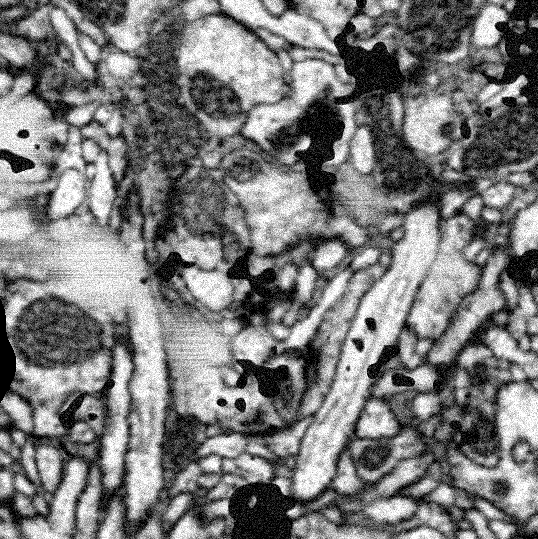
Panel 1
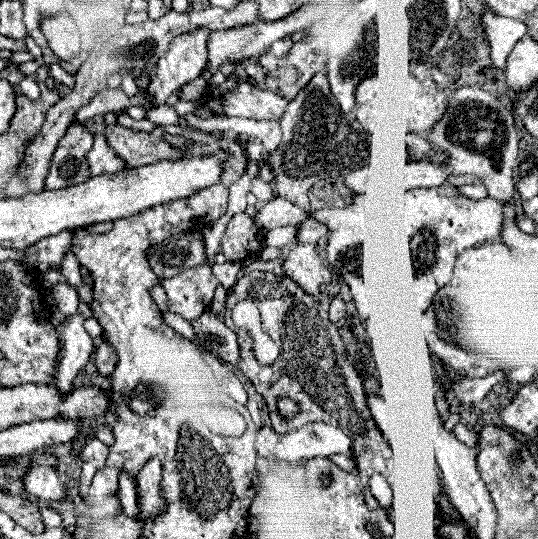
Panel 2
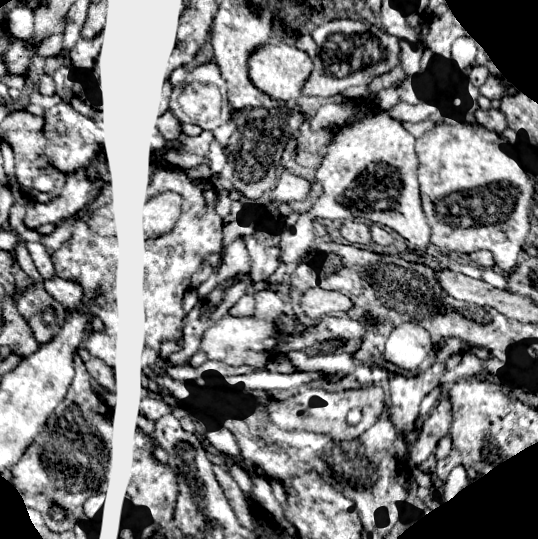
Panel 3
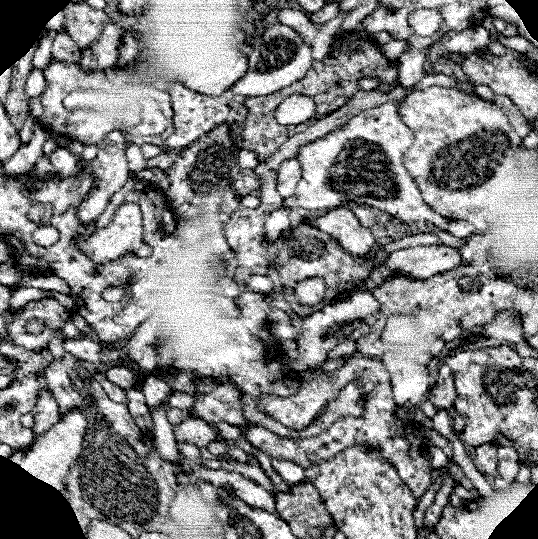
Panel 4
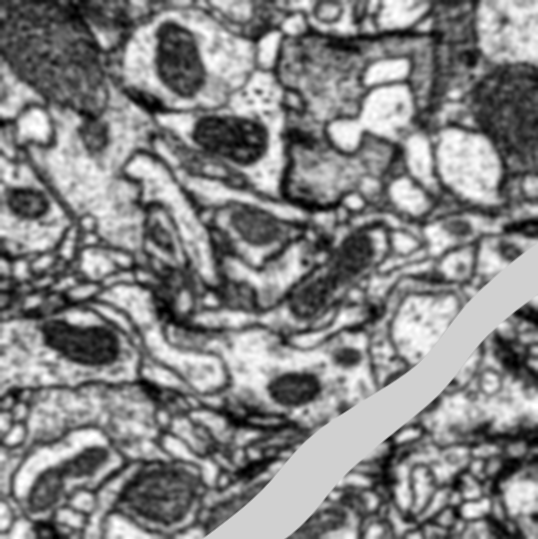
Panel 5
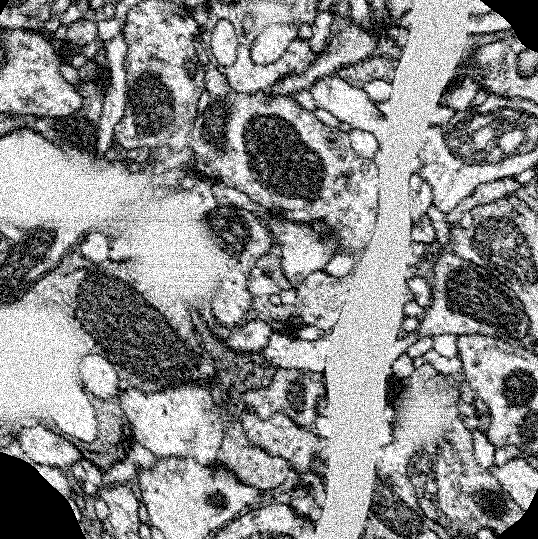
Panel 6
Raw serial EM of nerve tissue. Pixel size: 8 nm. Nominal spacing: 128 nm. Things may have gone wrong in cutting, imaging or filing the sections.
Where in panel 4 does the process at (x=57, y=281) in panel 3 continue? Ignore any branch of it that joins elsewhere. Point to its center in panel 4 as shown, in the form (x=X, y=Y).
(x=86, y=349)

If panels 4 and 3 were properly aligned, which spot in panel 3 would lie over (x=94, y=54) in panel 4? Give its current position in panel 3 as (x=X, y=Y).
(x=97, y=28)

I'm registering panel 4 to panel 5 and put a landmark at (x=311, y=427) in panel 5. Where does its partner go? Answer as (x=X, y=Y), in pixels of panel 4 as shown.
(x=120, y=355)

